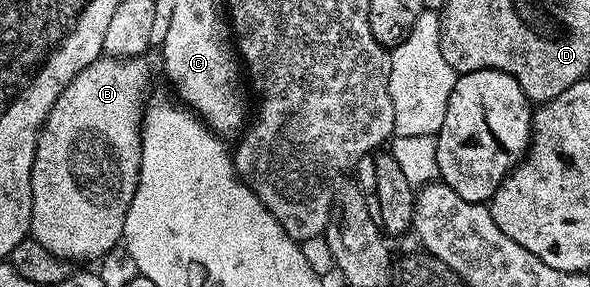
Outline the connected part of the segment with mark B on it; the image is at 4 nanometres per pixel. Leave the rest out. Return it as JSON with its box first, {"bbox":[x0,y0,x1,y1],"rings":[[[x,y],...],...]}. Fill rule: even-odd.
{"bbox":[30,55,149,263],"rings":[[[104,55],[100,60],[90,63],[90,67],[83,69],[65,87],[62,95],[54,103],[50,115],[44,121],[43,128],[40,129],[34,153],[34,167],[32,168],[32,231],[30,237],[31,240],[42,243],[42,247],[46,247],[46,251],[50,251],[56,257],[63,257],[69,263],[92,260],[95,262],[121,244],[126,223],[126,211],[130,211],[130,199],[134,199],[134,191],[138,187],[138,175],[140,174],[140,118],[142,102],[149,92],[148,65],[144,61],[146,60],[143,56],[115,59]]]}

